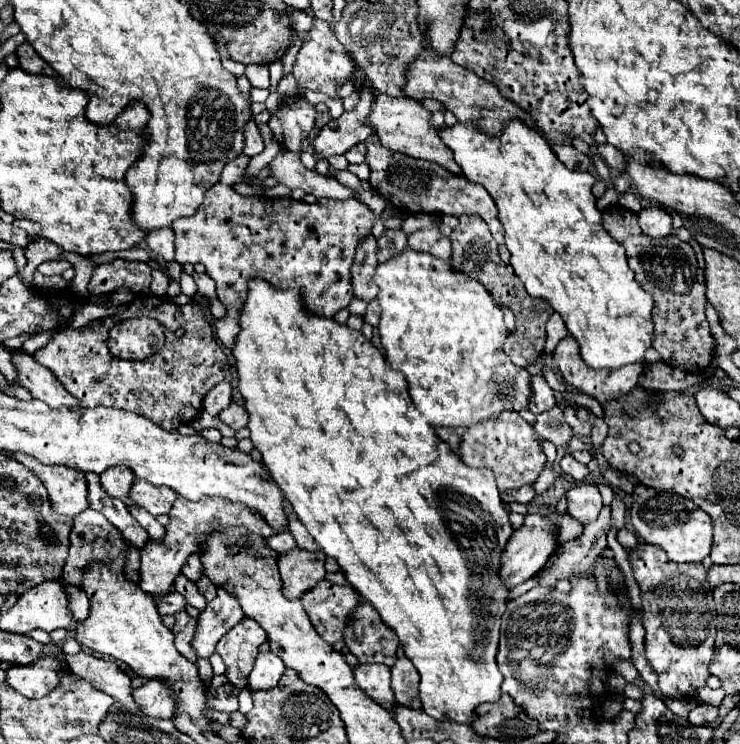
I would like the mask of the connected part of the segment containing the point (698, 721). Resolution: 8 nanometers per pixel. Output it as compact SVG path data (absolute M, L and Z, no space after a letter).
M696 706L688 712L688 720L696 726L706 726L706 724L714 724L712 720L716 720L718 716L718 708L716 706Z

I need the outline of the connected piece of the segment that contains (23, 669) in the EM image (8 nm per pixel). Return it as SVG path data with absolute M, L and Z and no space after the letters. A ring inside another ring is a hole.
M40 658L32 664L12 666L6 672L6 682L26 698L42 698L60 684L56 672L58 664L60 662L56 658Z

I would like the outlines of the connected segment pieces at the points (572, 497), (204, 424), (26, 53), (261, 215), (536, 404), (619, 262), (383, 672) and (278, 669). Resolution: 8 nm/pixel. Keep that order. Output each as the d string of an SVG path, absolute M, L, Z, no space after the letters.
M574 484L566 494L568 514L580 524L590 524L598 518L602 510L602 498L594 484Z
M200 412L200 416L190 424L194 430L204 430L204 428L216 428L216 430L220 430L220 434L222 436L234 436L234 430L232 428L228 428L218 416L210 416L210 414L206 414L206 412Z
M22 42L22 44L16 48L16 56L18 56L18 66L20 66L24 72L56 76L56 72L52 72L52 68L48 68L48 64L44 64L44 60L40 60L40 56L36 56L36 50L34 50L28 42Z
M240 154L236 160L232 160L230 164L224 166L222 170L222 176L220 180L206 192L204 196L204 202L200 204L200 208L196 208L194 216L186 216L186 218L180 218L176 220L176 224L172 224L172 230L176 234L176 262L178 264L184 264L184 262L202 262L206 266L206 274L216 282L216 294L218 294L218 300L226 306L226 316L218 322L214 322L216 326L216 334L218 334L218 340L228 348L232 350L232 340L236 340L236 332L240 332L240 324L236 324L236 316L240 316L240 304L244 304L246 300L246 294L248 294L248 280L250 278L262 278L262 280L268 280L274 288L292 288L292 290L300 290L300 300L304 304L304 308L310 312L310 314L318 314L318 316L324 316L324 318L332 318L338 310L342 308L348 308L350 300L352 300L352 284L350 284L350 266L352 266L352 258L354 258L354 250L358 246L358 242L372 230L372 212L368 210L368 206L364 206L360 200L356 198L350 198L350 200L344 200L344 202L338 202L338 200L330 200L330 198L318 198L314 204L306 204L306 202L298 202L298 200L292 200L292 198L258 198L258 196L242 196L234 190L234 184L238 183L251 183L252 178L246 178L246 170L248 170L248 162L250 162L250 156L246 154Z
M532 376L532 400L528 404L532 414L542 414L548 412L556 406L554 400L554 392L552 388L546 384L546 380L542 376Z
M520 120L508 122L500 138L482 134L472 122L458 122L452 128L444 128L440 136L454 152L454 160L464 176L470 182L482 184L494 198L500 210L500 222L506 228L504 240L512 254L510 266L514 274L522 280L532 298L542 298L562 316L568 334L574 336L580 346L582 360L596 370L622 368L636 362L646 364L644 354L654 336L650 318L654 300L634 280L634 272L626 264L624 248L602 228L602 212L596 208L596 198L590 192L594 176L590 172L578 174L568 170L556 158L544 136Z
M360 664L354 668L354 674L356 684L390 712L392 704L396 704L394 692L390 688L390 668L384 664Z
M262 652L256 658L256 664L248 676L248 690L256 692L256 690L270 690L278 686L278 680L282 676L282 672L286 670L284 662L272 654L272 652Z

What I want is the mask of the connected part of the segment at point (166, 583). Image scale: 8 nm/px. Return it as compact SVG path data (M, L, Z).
M182 496L176 500L176 504L170 510L170 524L166 526L166 534L164 540L148 540L142 548L140 548L140 560L142 560L142 568L140 568L140 588L144 588L144 592L148 594L166 594L172 584L174 578L180 574L186 558L196 552L204 552L204 544L208 540L208 536L212 532L218 532L220 528L228 528L228 526L244 526L250 532L258 532L258 536L270 538L274 534L286 532L286 528L282 530L274 530L266 524L266 520L262 516L256 516L256 512L252 512L250 508L246 508L244 504L236 504L224 498L202 498L198 502L190 502L184 500Z

